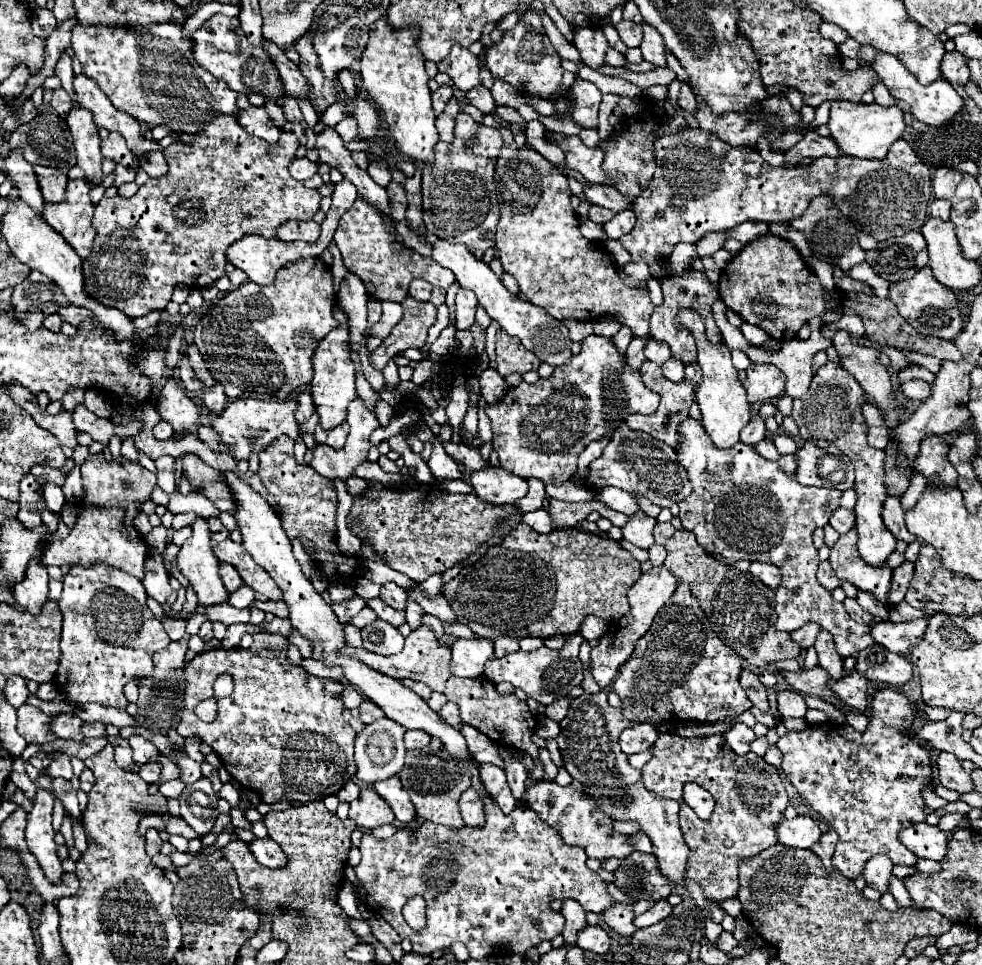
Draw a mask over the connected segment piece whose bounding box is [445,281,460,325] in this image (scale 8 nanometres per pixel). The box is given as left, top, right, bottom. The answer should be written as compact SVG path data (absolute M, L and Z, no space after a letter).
M456 281L446 290L445 304L449 308L449 323L453 323L453 325L456 325L455 297L459 288L460 286Z

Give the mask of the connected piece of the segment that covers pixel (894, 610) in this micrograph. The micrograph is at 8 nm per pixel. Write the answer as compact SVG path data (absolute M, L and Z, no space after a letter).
M901 601L899 605L891 607L891 621L915 621L919 617L925 617L925 611L911 607L907 601Z

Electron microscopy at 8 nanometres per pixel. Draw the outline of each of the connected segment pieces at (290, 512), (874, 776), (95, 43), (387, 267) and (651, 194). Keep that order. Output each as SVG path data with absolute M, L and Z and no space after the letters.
M281 435L275 443L265 447L259 453L259 479L263 487L277 499L277 511L281 515L283 529L289 539L299 537L307 555L315 561L315 565L323 571L327 579L337 579L341 573L353 573L357 577L361 565L353 555L343 555L337 545L337 491L335 483L323 475L319 475L311 465L297 463L293 455L293 439L289 435Z
M881 689L875 693L871 703L871 721L865 733L857 733L853 727L841 727L835 723L827 725L809 725L801 733L787 733L777 741L777 747L783 753L781 769L787 779L795 785L801 797L837 831L839 843L835 847L833 863L849 879L861 875L863 865L869 857L877 853L887 853L893 863L915 865L917 859L899 843L899 831L911 827L913 823L925 821L925 803L921 797L921 787L931 781L929 753L923 745L907 735L907 729L913 723L913 707L905 695L893 689Z
M163 23L149 27L95 27L95 25L75 25L71 47L77 59L83 65L83 75L93 79L99 89L103 89L111 103L135 119L141 121L143 135L155 125L167 125L171 133L191 133L191 123L197 127L205 127L217 115L239 115L239 107L235 103L237 93L227 87L223 79L215 79L211 73L203 71L191 53L191 37L183 35L181 23Z
M357 197L351 209L343 213L333 239L343 255L345 267L351 273L359 275L359 279L367 287L367 293L373 299L403 301L407 297L407 289L413 279L425 279L431 285L443 289L447 289L455 281L455 275L451 275L451 271L447 271L445 267L439 267L439 263L435 263L431 257L423 257L415 249L397 241L397 235L393 235L387 229L381 211L375 209L375 205L369 205L363 197Z
M689 129L683 133L665 135L655 141L655 161L657 169L647 189L633 201L633 211L637 215L635 227L623 235L621 245L631 253L633 261L639 257L649 263L651 259L665 259L671 253L671 245L679 241L695 243L709 231L725 231L743 221L791 221L807 209L809 201L819 195L831 195L835 205L843 215L847 215L859 231L869 233L877 241L891 237L901 237L907 231L919 231L929 215L931 203L931 173L929 167L915 155L905 139L889 149L885 159L859 159L859 157L819 157L805 167L775 167L761 159L755 147L733 147L721 141L717 135L703 129Z

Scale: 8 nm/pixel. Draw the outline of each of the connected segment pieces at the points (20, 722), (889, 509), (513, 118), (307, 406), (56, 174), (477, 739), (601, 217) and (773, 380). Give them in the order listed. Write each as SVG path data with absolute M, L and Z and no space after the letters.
M21 705L17 709L17 731L27 743L49 743L55 739L49 729L49 717L41 709L31 705Z
M887 497L885 503L883 503L883 521L887 525L887 529L895 535L895 539L901 539L901 541L907 541L907 543L913 543L917 537L911 535L905 527L905 515L901 511L901 505L899 505L899 497Z
M497 107L495 111L497 111L505 121L509 121L509 123L519 123L523 129L527 127L527 121L525 121L515 109L511 109L511 107Z
M309 387L305 389L305 391L301 391L299 393L299 407L297 407L297 421L299 421L299 425L303 425L311 415L313 415L313 411L315 411L315 407L313 407L313 399L311 399L311 391L309 391Z
M35 167L35 175L39 179L43 199L47 203L61 203L69 177L63 175L63 171L59 171L57 167Z
M463 725L461 733L467 739L471 757L477 759L477 763L503 763L499 753L495 751L493 739L487 739L487 735L483 735L481 731L475 731L475 727L471 727L471 725Z
M591 205L591 209L589 209L589 219L595 221L595 223L601 223L603 225L603 223L607 223L613 217L615 217L615 211L605 209L601 205Z
M753 363L747 369L747 379L743 383L747 389L749 403L763 403L765 399L775 399L783 395L785 379L779 369L775 369L771 363Z

